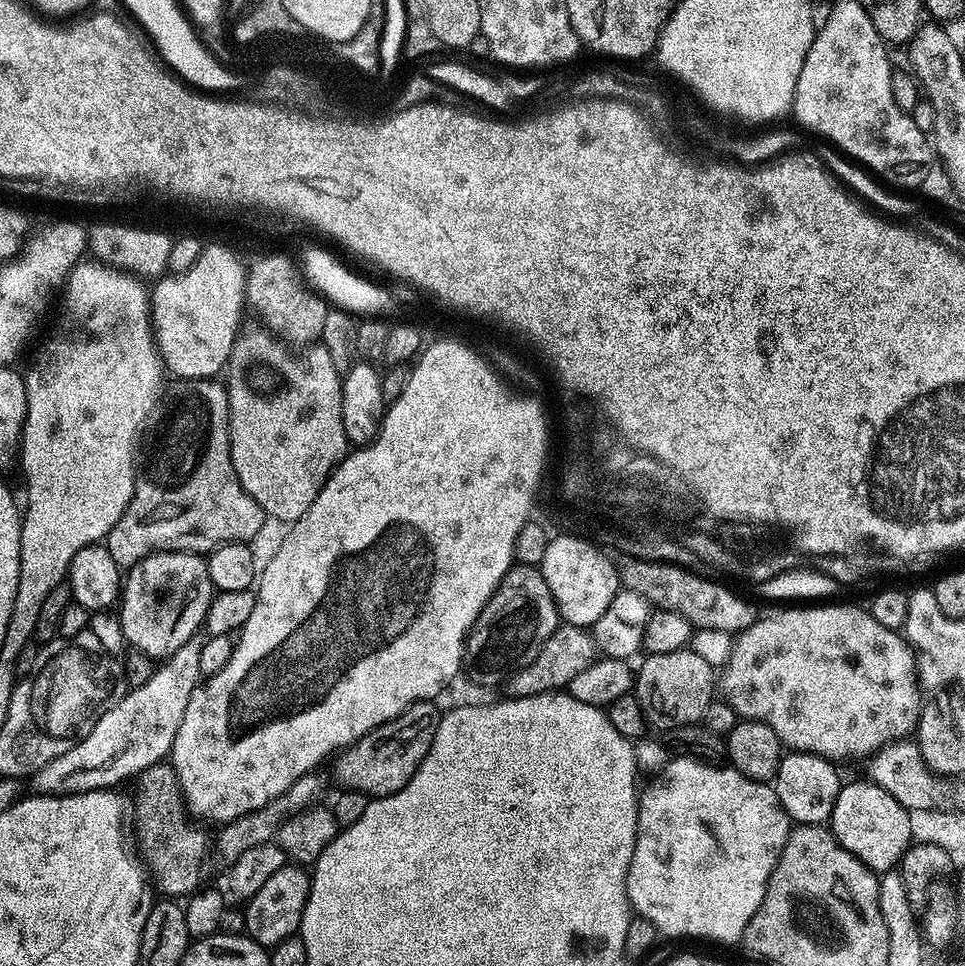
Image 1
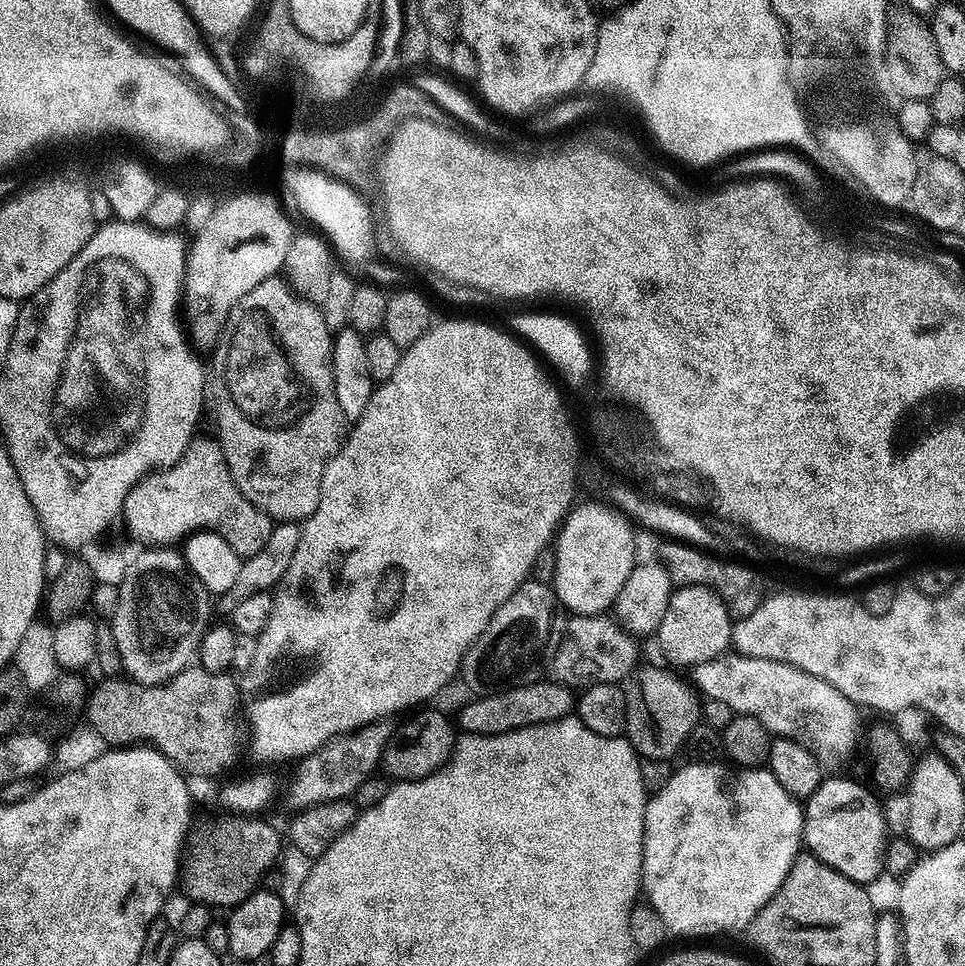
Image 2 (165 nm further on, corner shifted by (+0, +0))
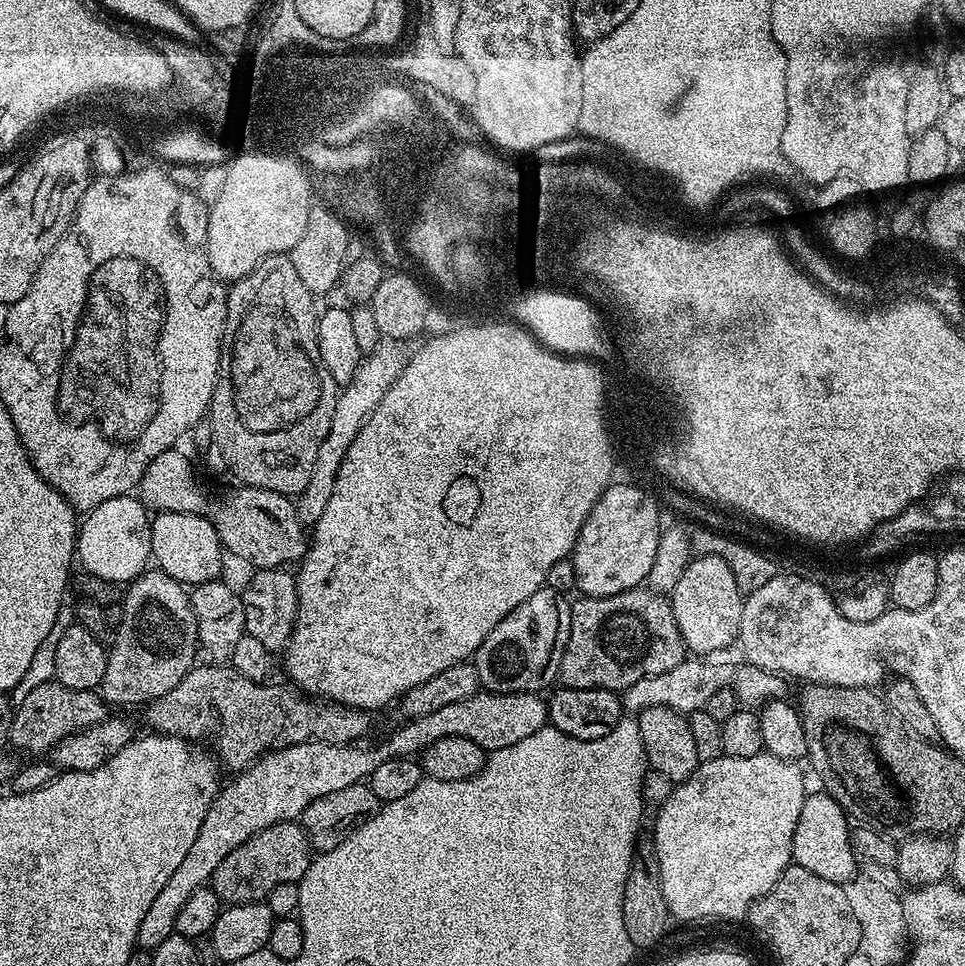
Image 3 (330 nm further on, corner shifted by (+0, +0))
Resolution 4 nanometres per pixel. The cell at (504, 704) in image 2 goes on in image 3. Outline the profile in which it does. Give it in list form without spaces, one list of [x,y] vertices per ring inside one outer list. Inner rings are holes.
[[[479,690],[464,701],[439,707],[416,719],[405,719],[400,724],[401,728],[394,729],[381,744],[373,748],[312,742],[294,743],[290,747],[266,752],[260,759],[241,769],[232,782],[227,781],[217,792],[210,810],[206,810],[206,818],[202,818],[198,838],[194,838],[186,858],[182,858],[182,866],[170,874],[166,886],[158,890],[158,898],[154,898],[150,910],[146,910],[142,926],[138,926],[137,945],[144,950],[162,946],[162,942],[176,932],[176,919],[182,906],[186,906],[186,898],[211,881],[218,866],[222,866],[231,852],[270,826],[299,821],[314,798],[367,781],[374,770],[382,766],[382,762],[395,756],[415,757],[438,742],[438,738],[470,738],[470,742],[479,748],[493,752],[502,746],[514,746],[514,742],[522,742],[522,738],[530,738],[530,734],[542,730],[547,724],[548,701],[543,695],[535,692]]]

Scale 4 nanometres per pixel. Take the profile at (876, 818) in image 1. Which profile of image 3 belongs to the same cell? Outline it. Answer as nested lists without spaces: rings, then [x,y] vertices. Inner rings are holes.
[[[823,790],[804,797],[802,814],[798,814],[798,822],[794,826],[792,863],[810,870],[810,874],[818,874],[818,878],[826,878],[826,882],[841,886],[857,875],[858,857],[852,851],[849,817],[842,805]]]

